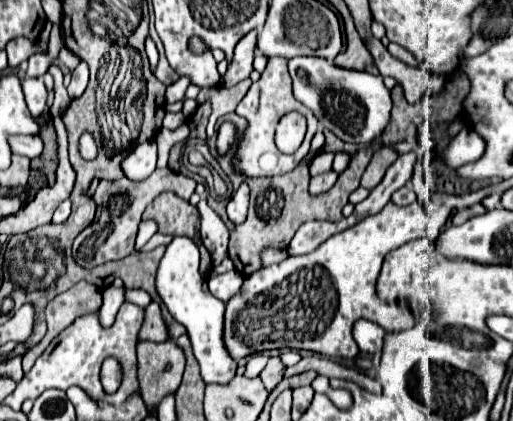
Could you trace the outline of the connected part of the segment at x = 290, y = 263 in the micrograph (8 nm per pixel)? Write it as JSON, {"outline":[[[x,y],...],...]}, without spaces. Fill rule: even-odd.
{"outline":[[[481,188],[477,192],[467,192],[461,196],[451,194],[433,194],[431,208],[425,210],[421,202],[413,202],[409,206],[387,204],[379,214],[365,218],[363,222],[331,236],[325,244],[305,256],[289,256],[281,264],[269,266],[265,270],[257,270],[251,278],[245,278],[243,288],[237,296],[227,302],[225,310],[225,346],[235,360],[241,360],[249,354],[275,350],[275,348],[295,348],[295,350],[313,350],[329,358],[355,358],[359,354],[357,342],[351,336],[353,322],[359,318],[369,318],[377,322],[387,332],[401,332],[417,324],[417,316],[405,316],[405,308],[397,302],[385,302],[377,294],[377,276],[381,272],[381,264],[387,252],[403,246],[409,240],[417,240],[423,236],[439,236],[447,218],[455,208],[467,208],[475,202],[481,202],[489,196],[489,188]],[[239,314],[247,316],[247,320],[239,322]]]}

